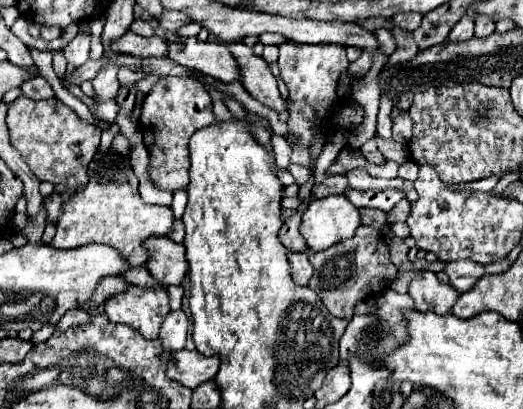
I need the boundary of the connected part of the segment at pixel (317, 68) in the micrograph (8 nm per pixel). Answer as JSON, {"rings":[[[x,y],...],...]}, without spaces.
{"rings":[[[280,44],[278,68],[290,92],[288,112],[290,112],[290,132],[298,136],[298,144],[292,146],[290,162],[300,166],[310,166],[310,140],[314,134],[336,128],[336,114],[340,112],[342,100],[336,94],[338,78],[346,72],[346,46],[342,44]]]}

